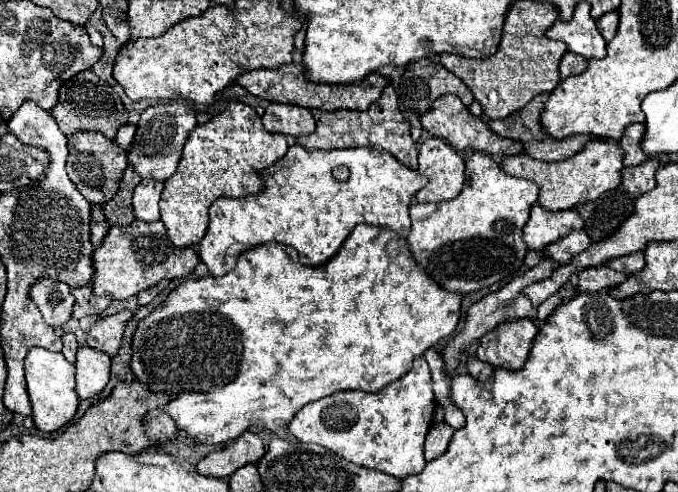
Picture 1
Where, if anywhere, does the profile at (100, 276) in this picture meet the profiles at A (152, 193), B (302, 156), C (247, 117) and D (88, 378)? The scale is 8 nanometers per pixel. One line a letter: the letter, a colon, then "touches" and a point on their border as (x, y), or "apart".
A: touches (147, 221)
B: touches (198, 254)
C: touches (170, 238)
D: apart

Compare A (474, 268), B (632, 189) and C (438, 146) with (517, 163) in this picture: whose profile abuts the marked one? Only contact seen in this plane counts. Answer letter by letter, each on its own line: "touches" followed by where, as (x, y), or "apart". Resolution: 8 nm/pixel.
A: touches (523, 178)
B: touches (605, 191)
C: apart

